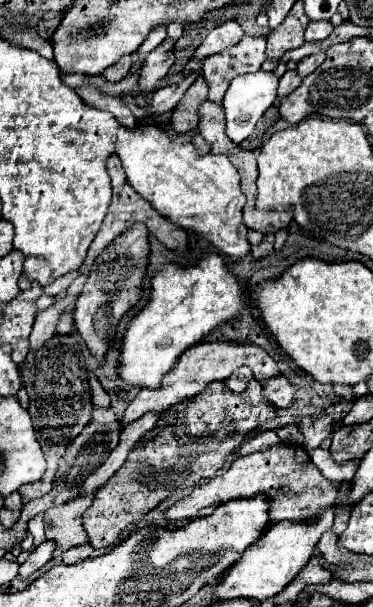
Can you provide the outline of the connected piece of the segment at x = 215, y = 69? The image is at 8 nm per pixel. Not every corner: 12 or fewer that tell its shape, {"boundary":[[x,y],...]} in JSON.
{"boundary":[[266,37],[238,45],[204,59],[212,103],[222,105],[228,83],[260,71]]}

